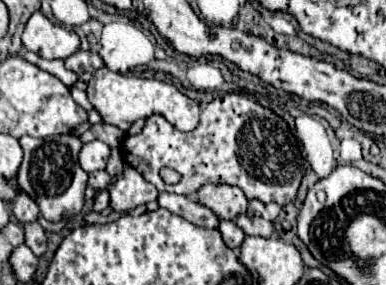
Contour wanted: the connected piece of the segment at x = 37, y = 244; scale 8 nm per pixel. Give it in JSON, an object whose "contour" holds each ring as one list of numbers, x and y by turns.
{"contour":[[39,222,25,224,25,244,33,250,35,256,45,254,45,250,47,250,47,236,45,236,45,230,41,228]]}

